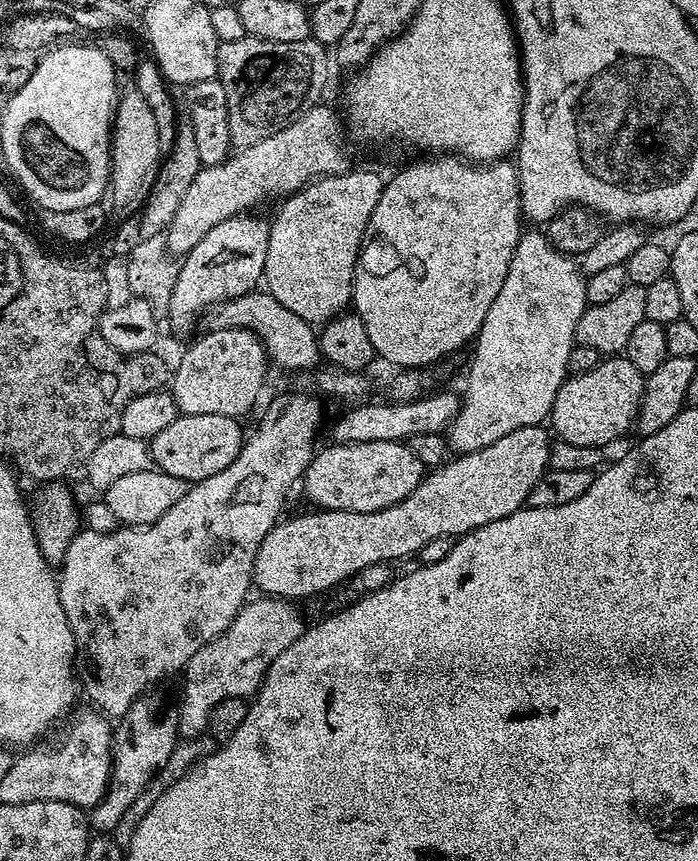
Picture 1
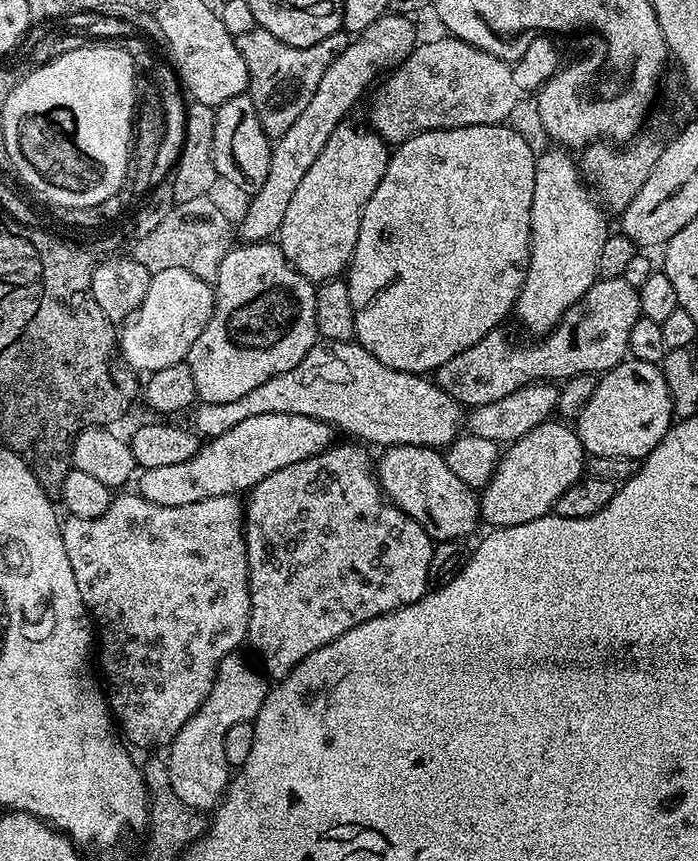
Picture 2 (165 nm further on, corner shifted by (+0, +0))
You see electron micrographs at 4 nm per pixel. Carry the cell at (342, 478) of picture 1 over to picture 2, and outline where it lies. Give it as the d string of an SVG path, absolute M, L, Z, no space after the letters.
M393 444L385 447L384 452L374 464L374 471L380 481L380 489L385 496L398 505L407 516L414 518L414 522L421 524L432 537L433 541L459 540L463 541L464 536L468 536L475 530L476 524L481 523L480 519L480 501L477 493L450 466L446 466L443 455L434 448L419 448L409 444Z

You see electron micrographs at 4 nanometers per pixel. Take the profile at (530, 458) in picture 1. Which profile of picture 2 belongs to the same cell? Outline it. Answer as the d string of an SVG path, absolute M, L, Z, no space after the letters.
M549 418L543 424L534 426L530 434L518 438L503 449L490 482L478 496L480 519L485 525L488 523L492 528L509 528L549 515L555 509L558 498L562 498L562 494L566 494L566 490L570 490L570 486L574 486L574 482L578 482L585 475L586 453L575 427L564 422L555 424L554 421L555 419Z

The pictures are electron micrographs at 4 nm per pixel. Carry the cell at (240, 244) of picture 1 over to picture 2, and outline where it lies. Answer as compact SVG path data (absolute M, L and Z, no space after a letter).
M386 14L378 18L374 26L366 26L366 30L359 33L344 51L335 53L326 74L322 74L322 82L318 82L318 90L314 90L314 98L310 98L306 110L298 114L294 126L290 126L286 134L275 137L266 182L262 182L259 190L251 193L248 209L238 223L241 241L264 242L279 233L286 206L290 206L290 198L294 198L298 182L306 178L306 170L314 166L330 134L334 134L338 125L345 123L347 116L344 115L359 102L364 87L379 72L387 73L401 64L416 47L416 28L408 20L411 19L404 14Z

